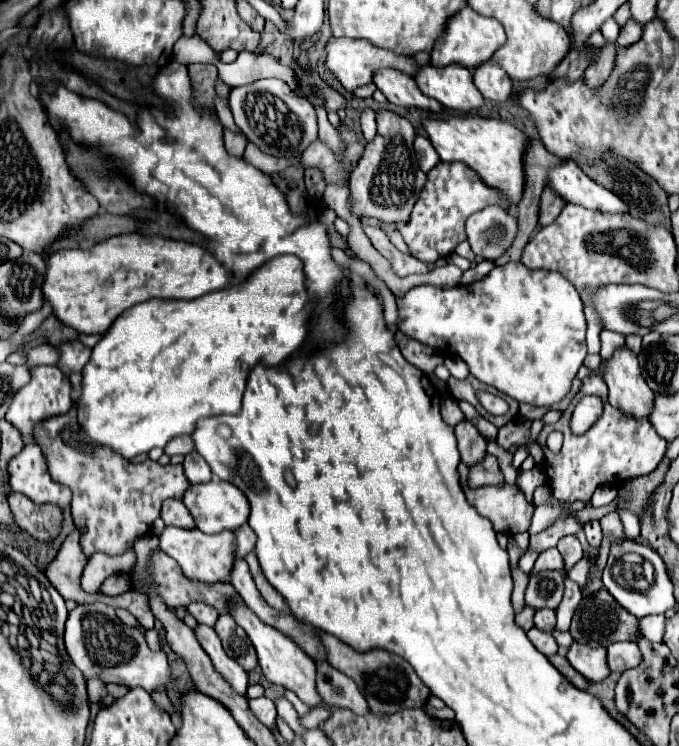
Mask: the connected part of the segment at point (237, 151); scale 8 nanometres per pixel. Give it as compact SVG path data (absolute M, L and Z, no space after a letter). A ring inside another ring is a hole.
M225 130L225 150L231 156L241 158L243 152L245 152L245 146L247 146L247 138L243 134L233 134L233 132Z

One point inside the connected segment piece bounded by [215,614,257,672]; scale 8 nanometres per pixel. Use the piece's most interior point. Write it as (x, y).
(236, 643)

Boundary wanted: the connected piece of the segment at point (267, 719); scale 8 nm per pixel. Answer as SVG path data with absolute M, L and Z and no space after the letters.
M261 696L261 698L255 698L255 700L249 700L249 710L259 718L261 724L265 724L269 730L275 728L275 722L277 722L277 712L275 712L275 704L273 700Z

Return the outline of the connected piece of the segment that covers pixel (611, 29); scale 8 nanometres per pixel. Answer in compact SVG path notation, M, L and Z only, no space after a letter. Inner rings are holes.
M609 18L607 24L601 26L601 32L603 32L603 36L605 36L609 42L615 42L617 36L619 36L619 24L617 24L613 18Z

